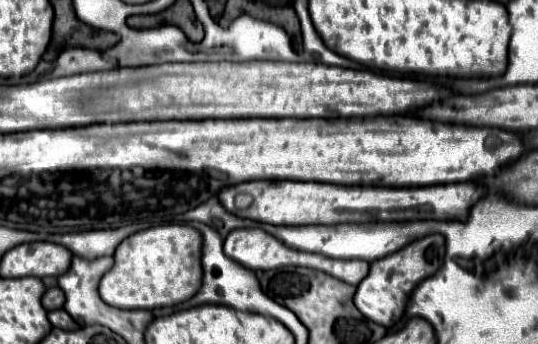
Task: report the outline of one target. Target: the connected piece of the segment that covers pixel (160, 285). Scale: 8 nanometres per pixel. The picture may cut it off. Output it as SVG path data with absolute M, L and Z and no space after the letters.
M154 226L128 236L114 254L114 268L102 278L102 300L116 308L164 308L190 300L202 288L202 234L190 226Z

